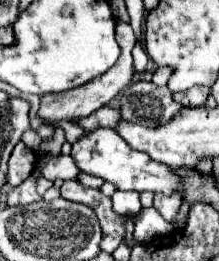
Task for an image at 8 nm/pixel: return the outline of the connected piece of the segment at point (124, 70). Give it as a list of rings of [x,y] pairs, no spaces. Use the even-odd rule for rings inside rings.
[[[117,23],[117,43],[121,47],[121,55],[119,55],[117,63],[109,71],[105,71],[105,75],[99,75],[97,79],[91,79],[89,83],[75,87],[73,91],[65,91],[61,95],[41,95],[41,107],[37,111],[37,117],[41,117],[49,125],[55,125],[57,121],[63,121],[63,119],[75,121],[75,119],[91,115],[95,109],[107,105],[113,97],[117,97],[121,93],[121,89],[125,89],[135,75],[133,57],[131,57],[131,49],[135,47],[135,33],[129,23]]]

